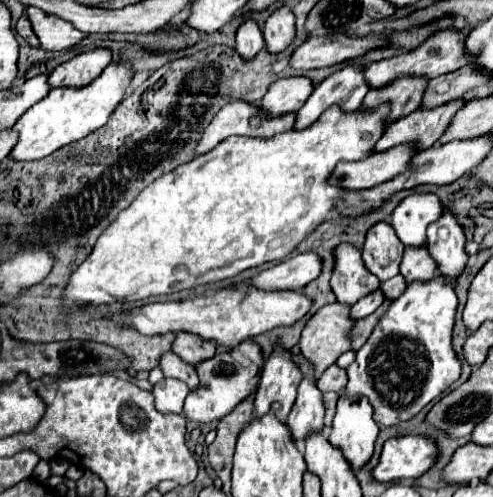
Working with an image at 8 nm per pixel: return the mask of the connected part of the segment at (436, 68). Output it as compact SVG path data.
M452 25L448 29L440 29L440 31L432 33L420 47L416 47L412 51L406 51L406 53L400 53L400 55L370 63L368 65L368 83L370 83L370 87L382 87L382 85L386 85L392 79L398 79L402 75L438 77L442 73L456 71L456 69L464 67L466 63L470 63L474 59L472 53L468 53L468 49L466 49L466 37L468 37L468 33L464 33L456 25Z

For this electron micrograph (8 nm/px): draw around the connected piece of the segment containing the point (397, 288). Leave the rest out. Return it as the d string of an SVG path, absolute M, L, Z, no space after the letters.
M398 273L396 277L392 277L392 279L384 281L384 283L380 283L380 289L384 291L384 295L386 295L388 299L398 299L398 297L404 293L404 289L406 289L404 275L400 277L400 273Z

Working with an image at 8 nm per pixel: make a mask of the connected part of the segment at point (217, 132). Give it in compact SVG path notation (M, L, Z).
M238 99L224 105L216 113L212 123L204 131L204 137L200 139L196 153L208 153L230 135L272 137L276 133L292 129L294 121L296 121L296 113L286 113L280 117L264 117L264 113L256 103Z

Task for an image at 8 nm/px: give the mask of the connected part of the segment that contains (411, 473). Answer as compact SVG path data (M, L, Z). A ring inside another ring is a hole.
M406 435L392 437L384 443L380 461L372 469L376 481L396 481L396 479L418 479L428 471L436 459L436 445L426 437Z

